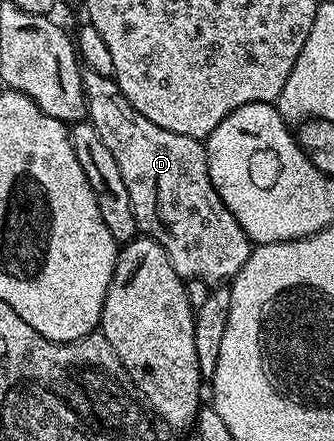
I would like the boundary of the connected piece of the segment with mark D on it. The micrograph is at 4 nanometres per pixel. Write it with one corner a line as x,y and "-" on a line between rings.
86,68
82,87
88,121
120,164
120,176
124,176
138,223
150,225
149,233
166,247
172,268
182,279
229,283
244,268
252,243
212,184
205,145
192,136
180,136
152,124
148,116
140,116
113,78

